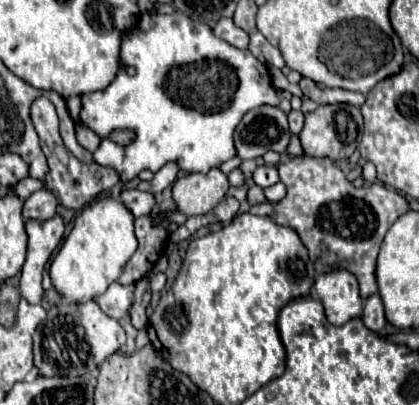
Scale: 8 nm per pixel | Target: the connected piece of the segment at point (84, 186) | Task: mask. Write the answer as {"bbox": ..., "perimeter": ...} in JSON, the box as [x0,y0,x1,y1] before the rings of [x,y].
{"bbox":[30,96,120,210],"perimeter":[[[40,96],[32,104],[30,116],[32,116],[34,128],[36,128],[38,136],[40,136],[40,148],[42,148],[42,152],[48,158],[48,174],[42,178],[44,188],[50,190],[64,208],[68,208],[68,210],[82,210],[90,200],[94,200],[94,196],[98,196],[100,192],[104,192],[104,190],[108,190],[108,188],[112,188],[114,184],[120,182],[120,176],[118,176],[118,172],[114,168],[100,166],[96,162],[90,162],[90,164],[80,162],[76,156],[72,156],[66,150],[66,146],[64,146],[64,142],[60,138],[60,130],[58,130],[56,108],[54,108],[54,104],[48,98]]]}

